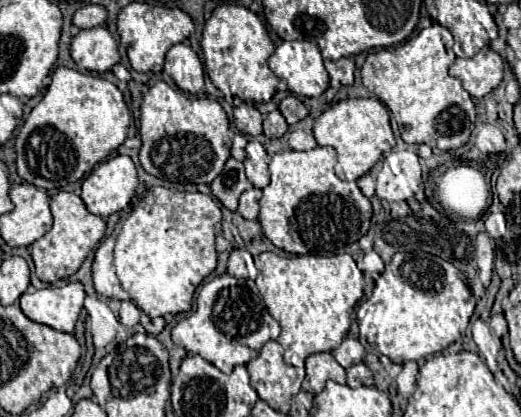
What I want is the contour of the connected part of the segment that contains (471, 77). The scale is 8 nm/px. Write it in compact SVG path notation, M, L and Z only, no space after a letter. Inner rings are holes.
M485 46L473 58L457 58L449 72L461 80L463 88L473 98L483 98L501 84L503 68L505 60L499 56L499 52Z

